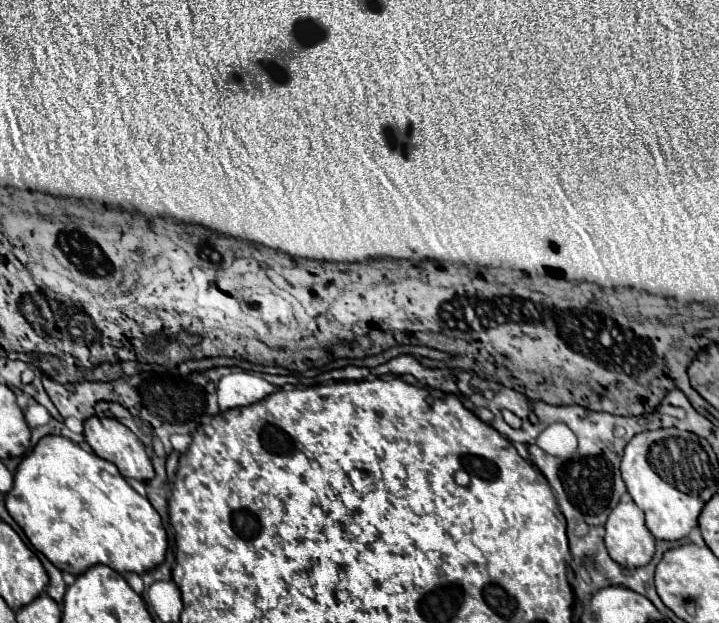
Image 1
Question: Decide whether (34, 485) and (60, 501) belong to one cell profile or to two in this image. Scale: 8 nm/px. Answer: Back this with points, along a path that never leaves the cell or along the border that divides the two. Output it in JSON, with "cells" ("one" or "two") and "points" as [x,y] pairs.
{"cells":"one","points":[[50,490]]}

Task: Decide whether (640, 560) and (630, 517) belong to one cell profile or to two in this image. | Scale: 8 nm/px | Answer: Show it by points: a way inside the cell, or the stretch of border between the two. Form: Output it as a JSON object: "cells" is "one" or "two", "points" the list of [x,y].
{"cells":"one","points":[[630,540]]}

